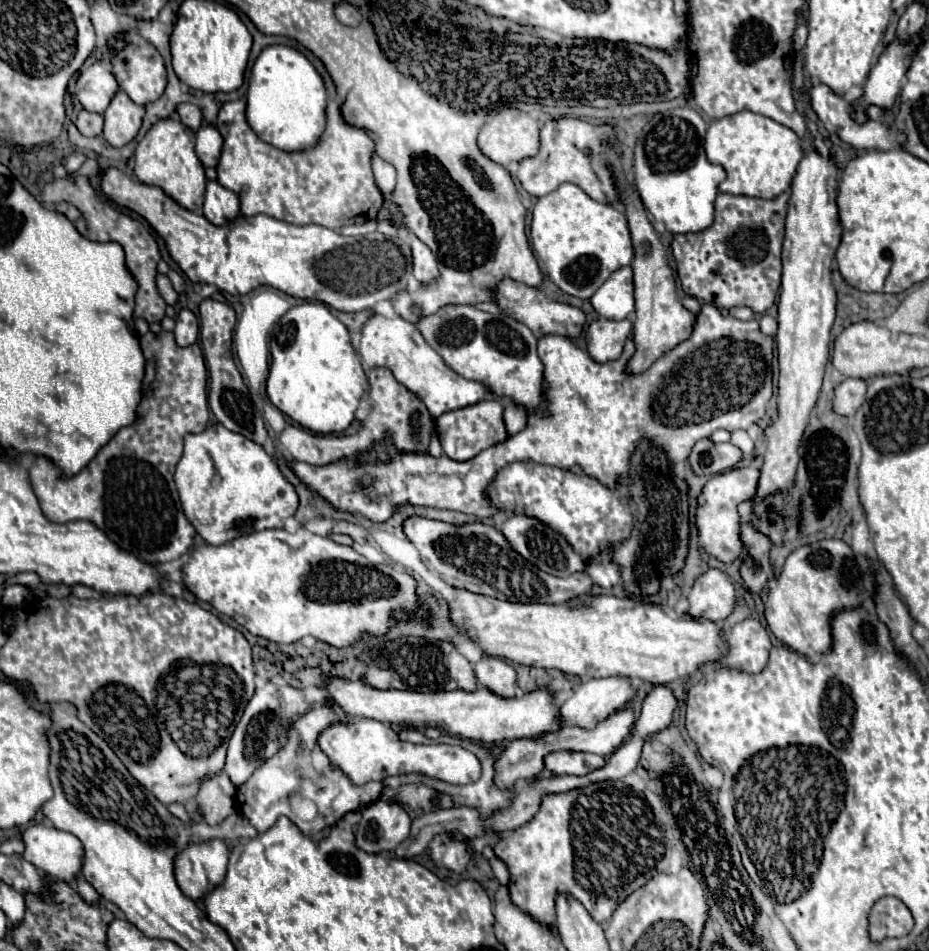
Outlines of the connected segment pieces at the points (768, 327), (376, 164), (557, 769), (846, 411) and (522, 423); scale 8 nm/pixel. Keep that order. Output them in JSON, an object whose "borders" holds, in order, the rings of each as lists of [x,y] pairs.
{"borders":[[[[762,314],[760,316],[760,330],[768,336],[776,336],[776,330],[778,330],[778,322],[776,318],[772,318],[770,314]]],[[[374,154],[372,156],[372,170],[374,170],[374,178],[376,178],[378,188],[384,194],[390,194],[394,190],[394,186],[396,186],[396,170],[394,170],[394,166],[384,162],[382,158],[378,158]]],[[[552,752],[544,760],[546,768],[558,776],[586,776],[606,764],[606,760],[598,754],[584,754],[584,752]]],[[[846,378],[834,396],[834,412],[840,416],[854,416],[866,398],[866,380],[862,378]]],[[[506,400],[504,404],[504,422],[508,428],[508,434],[518,434],[522,428],[526,428],[526,420],[528,420],[528,410],[524,406],[518,406],[512,400]]]]}

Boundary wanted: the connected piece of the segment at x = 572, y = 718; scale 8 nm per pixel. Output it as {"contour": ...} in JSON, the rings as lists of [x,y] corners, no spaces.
{"contour":[[[608,676],[608,678],[592,678],[582,682],[574,694],[562,704],[560,708],[560,716],[564,720],[564,724],[568,726],[580,726],[580,728],[594,728],[600,720],[606,720],[610,714],[624,710],[632,704],[636,696],[636,688],[632,686],[632,682],[628,678],[622,676]]]}

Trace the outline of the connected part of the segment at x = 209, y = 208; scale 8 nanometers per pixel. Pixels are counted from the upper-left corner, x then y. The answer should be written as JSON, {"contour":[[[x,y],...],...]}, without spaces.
{"contour":[[[208,180],[206,196],[204,196],[204,216],[212,224],[222,226],[222,224],[234,220],[240,214],[238,208],[240,208],[240,204],[238,204],[238,196],[234,192],[230,192],[228,188],[222,188],[214,180]]]}

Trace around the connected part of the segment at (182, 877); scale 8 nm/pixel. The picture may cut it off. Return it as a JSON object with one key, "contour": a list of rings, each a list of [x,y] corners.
{"contour":[[[206,840],[206,842],[190,842],[186,848],[174,858],[174,874],[180,890],[200,902],[212,888],[222,884],[226,876],[228,864],[228,848],[224,840]]]}

